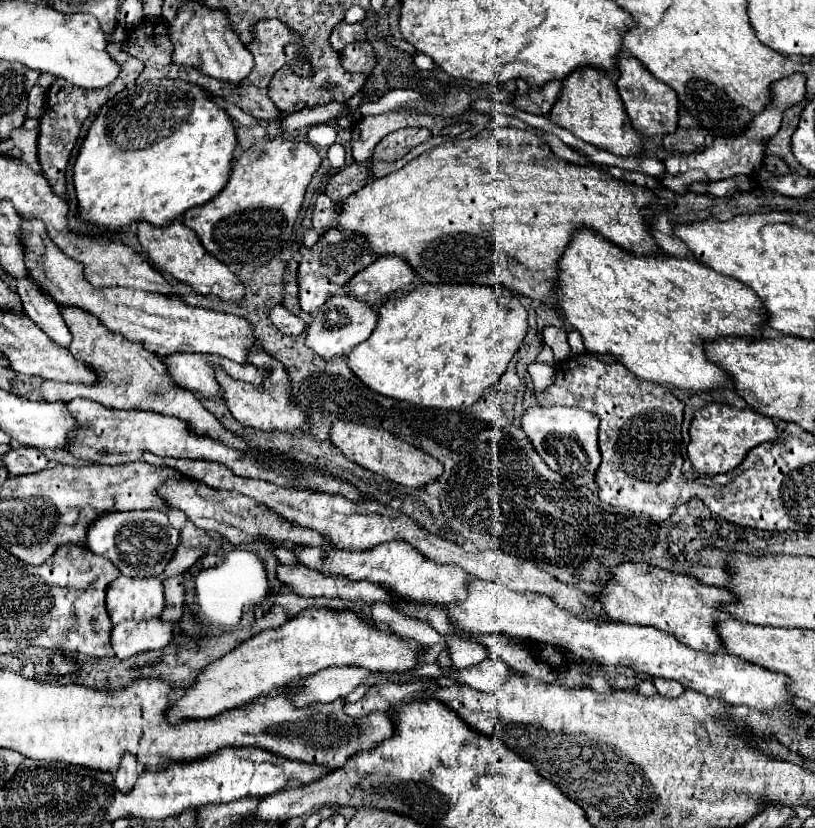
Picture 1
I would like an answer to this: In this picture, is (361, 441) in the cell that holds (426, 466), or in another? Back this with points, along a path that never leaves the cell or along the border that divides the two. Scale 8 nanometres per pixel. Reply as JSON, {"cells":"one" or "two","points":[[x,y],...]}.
{"cells":"one","points":[[377,439],[368,434]]}

